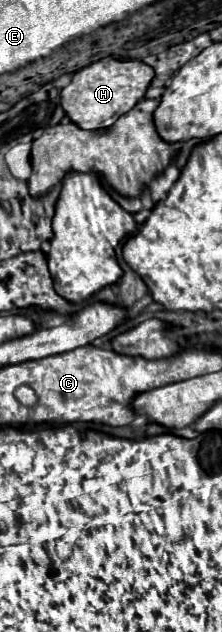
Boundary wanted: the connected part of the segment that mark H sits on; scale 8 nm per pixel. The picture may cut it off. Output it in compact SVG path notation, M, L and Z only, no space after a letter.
M111 56L101 58L75 72L69 86L61 90L61 106L65 114L83 130L109 128L145 96L151 80L153 68L141 60L117 60Z

